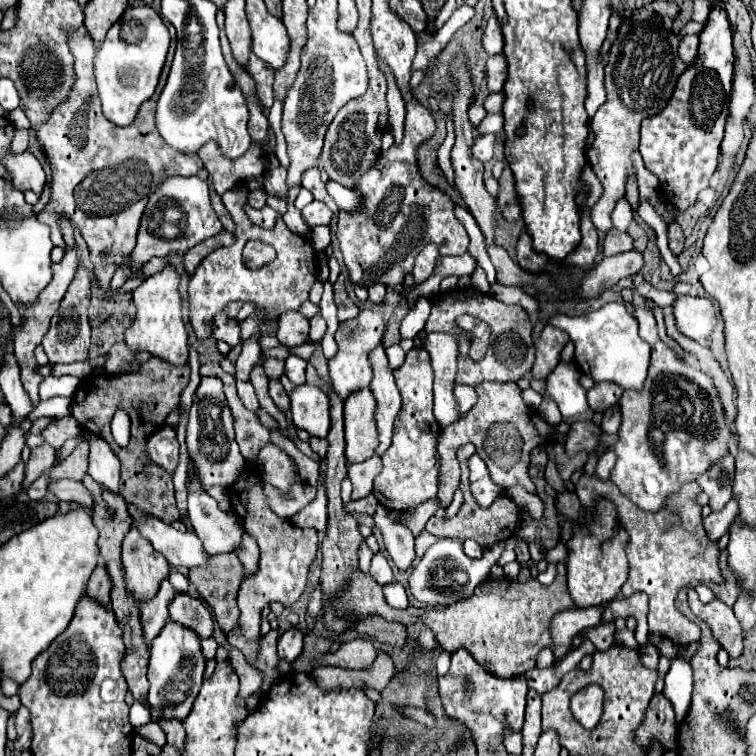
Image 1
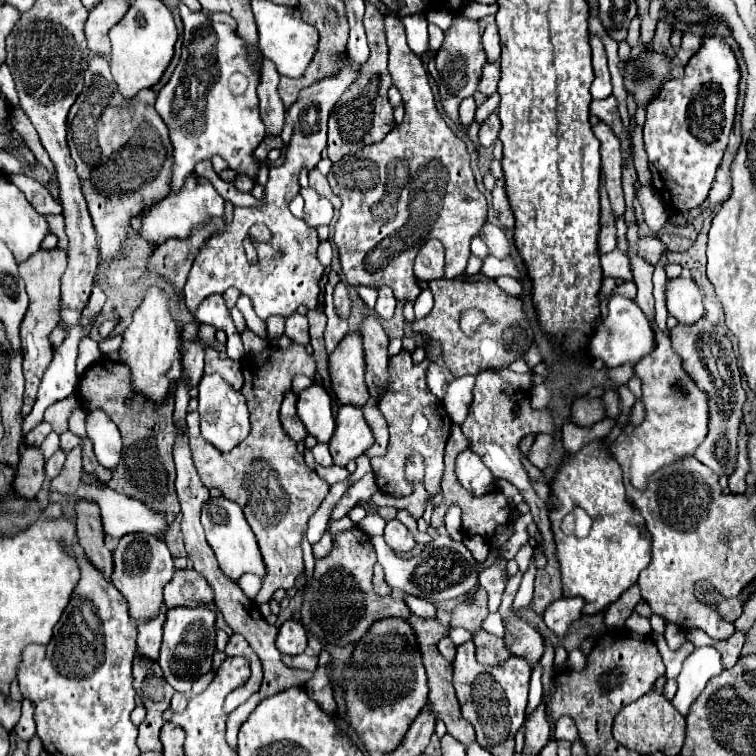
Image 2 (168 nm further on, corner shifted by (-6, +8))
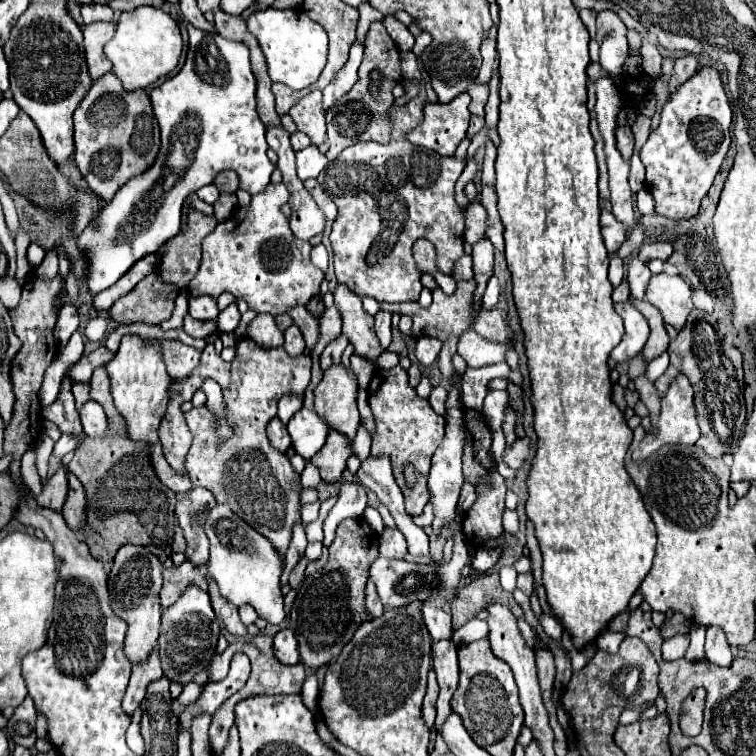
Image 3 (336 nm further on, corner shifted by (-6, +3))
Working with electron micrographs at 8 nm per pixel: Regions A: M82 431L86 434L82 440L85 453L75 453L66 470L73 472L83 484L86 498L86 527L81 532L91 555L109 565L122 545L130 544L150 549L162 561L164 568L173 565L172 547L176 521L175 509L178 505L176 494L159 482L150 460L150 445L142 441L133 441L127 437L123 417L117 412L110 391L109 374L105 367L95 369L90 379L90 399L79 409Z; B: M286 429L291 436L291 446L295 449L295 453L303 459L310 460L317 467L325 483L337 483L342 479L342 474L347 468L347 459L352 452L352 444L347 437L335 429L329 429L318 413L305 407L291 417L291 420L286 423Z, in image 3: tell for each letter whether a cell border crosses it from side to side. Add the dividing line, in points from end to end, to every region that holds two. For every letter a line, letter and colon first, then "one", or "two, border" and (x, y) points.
A: two, border (90, 397), (104, 410), (107, 429), (100, 436), (86, 436)
B: two, border (330, 429), (322, 446), (310, 459)

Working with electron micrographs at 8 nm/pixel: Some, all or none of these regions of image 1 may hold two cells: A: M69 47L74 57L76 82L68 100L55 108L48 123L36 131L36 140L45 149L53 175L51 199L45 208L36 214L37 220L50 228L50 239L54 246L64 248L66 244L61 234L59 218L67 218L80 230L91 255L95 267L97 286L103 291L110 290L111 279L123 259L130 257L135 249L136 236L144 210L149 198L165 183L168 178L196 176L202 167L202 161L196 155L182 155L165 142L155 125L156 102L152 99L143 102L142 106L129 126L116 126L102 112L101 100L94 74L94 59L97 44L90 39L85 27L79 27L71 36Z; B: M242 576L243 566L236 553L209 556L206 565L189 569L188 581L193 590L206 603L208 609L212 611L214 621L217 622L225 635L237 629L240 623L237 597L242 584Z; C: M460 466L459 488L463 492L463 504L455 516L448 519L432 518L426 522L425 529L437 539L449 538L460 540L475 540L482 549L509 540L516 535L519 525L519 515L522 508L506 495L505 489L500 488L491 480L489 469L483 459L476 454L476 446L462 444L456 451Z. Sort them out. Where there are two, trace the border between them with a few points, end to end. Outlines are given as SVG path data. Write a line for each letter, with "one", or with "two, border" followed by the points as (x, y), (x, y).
A: one
B: one
C: two, border (475, 453), (465, 461), (472, 498), (481, 507), (486, 507), (504, 493)

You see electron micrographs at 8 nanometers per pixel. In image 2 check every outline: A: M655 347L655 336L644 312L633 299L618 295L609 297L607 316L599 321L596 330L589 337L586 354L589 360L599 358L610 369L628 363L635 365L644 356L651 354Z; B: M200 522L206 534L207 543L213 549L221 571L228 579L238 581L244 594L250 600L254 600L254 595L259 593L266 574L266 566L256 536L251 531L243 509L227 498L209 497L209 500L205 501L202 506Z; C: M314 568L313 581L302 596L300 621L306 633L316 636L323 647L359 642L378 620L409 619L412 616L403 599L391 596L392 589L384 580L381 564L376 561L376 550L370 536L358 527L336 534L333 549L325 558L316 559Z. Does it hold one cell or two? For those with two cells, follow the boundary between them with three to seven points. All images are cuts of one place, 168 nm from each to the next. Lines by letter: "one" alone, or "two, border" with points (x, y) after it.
A: one
B: two, border (262, 577), (252, 572), (246, 572), (238, 581)
C: two, border (376, 561), (373, 564), (371, 580), (373, 589), (380, 595), (390, 594)

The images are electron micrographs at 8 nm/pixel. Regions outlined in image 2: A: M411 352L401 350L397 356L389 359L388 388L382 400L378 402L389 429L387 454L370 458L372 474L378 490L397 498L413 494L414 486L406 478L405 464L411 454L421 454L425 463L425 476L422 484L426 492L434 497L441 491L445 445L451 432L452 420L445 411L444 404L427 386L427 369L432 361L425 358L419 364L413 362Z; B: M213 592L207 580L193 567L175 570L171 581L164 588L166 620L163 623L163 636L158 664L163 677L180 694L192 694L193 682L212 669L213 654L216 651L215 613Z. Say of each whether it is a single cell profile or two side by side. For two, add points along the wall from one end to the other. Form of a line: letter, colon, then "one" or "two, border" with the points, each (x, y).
A: one
B: two, border (211, 606), (209, 604), (200, 604), (192, 607), (177, 606), (167, 609)

